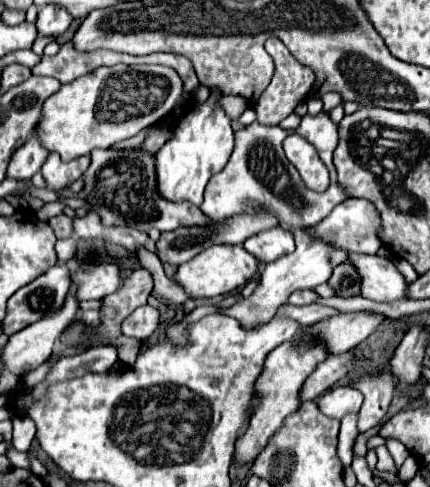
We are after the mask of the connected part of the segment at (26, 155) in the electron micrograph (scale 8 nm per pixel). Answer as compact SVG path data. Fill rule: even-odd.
M34 133L10 159L8 177L12 179L32 179L34 173L40 171L50 151L42 145L38 133Z

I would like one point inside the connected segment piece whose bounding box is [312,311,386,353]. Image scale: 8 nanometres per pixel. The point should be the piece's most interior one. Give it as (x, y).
(344, 331)

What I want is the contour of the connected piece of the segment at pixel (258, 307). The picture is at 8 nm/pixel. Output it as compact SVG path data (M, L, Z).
M292 229L292 235L296 241L296 251L282 255L276 261L266 263L266 267L260 273L260 283L258 283L254 295L248 299L242 299L240 303L234 303L230 309L224 309L220 313L238 319L246 327L252 327L256 323L268 323L272 319L272 315L276 313L276 309L288 301L288 295L292 291L314 289L316 285L328 281L328 277L332 275L330 253L334 251L334 245L324 241L324 239L312 237L308 233L308 229Z

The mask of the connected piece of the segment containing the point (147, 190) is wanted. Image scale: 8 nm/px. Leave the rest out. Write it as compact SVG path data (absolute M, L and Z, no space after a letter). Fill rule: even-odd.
M94 149L92 163L86 169L84 189L88 213L98 213L104 227L108 225L140 225L142 231L172 231L178 227L206 225L210 219L188 201L168 201L160 197L156 185L156 159L144 149Z

